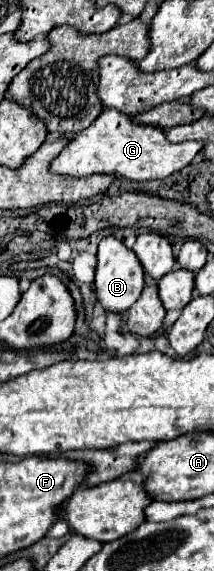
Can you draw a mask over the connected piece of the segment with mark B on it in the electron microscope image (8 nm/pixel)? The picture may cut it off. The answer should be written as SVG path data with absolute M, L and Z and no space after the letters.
M108 236L98 244L98 266L96 266L96 278L94 278L94 292L98 298L98 304L106 312L126 312L142 294L144 290L144 270L134 256L132 250L124 246L122 240Z

